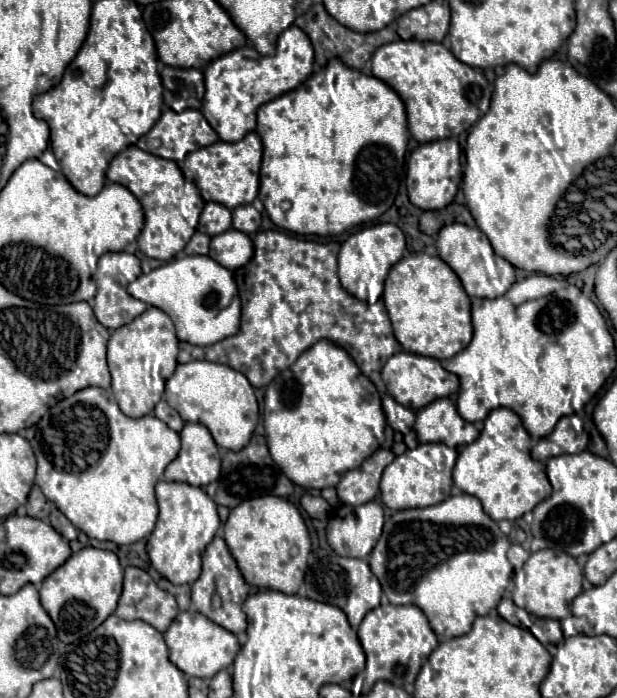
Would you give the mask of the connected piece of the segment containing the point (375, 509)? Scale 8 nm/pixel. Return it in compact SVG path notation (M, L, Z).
M377 502L339 506L327 522L327 542L339 556L367 558L383 528L383 508Z

